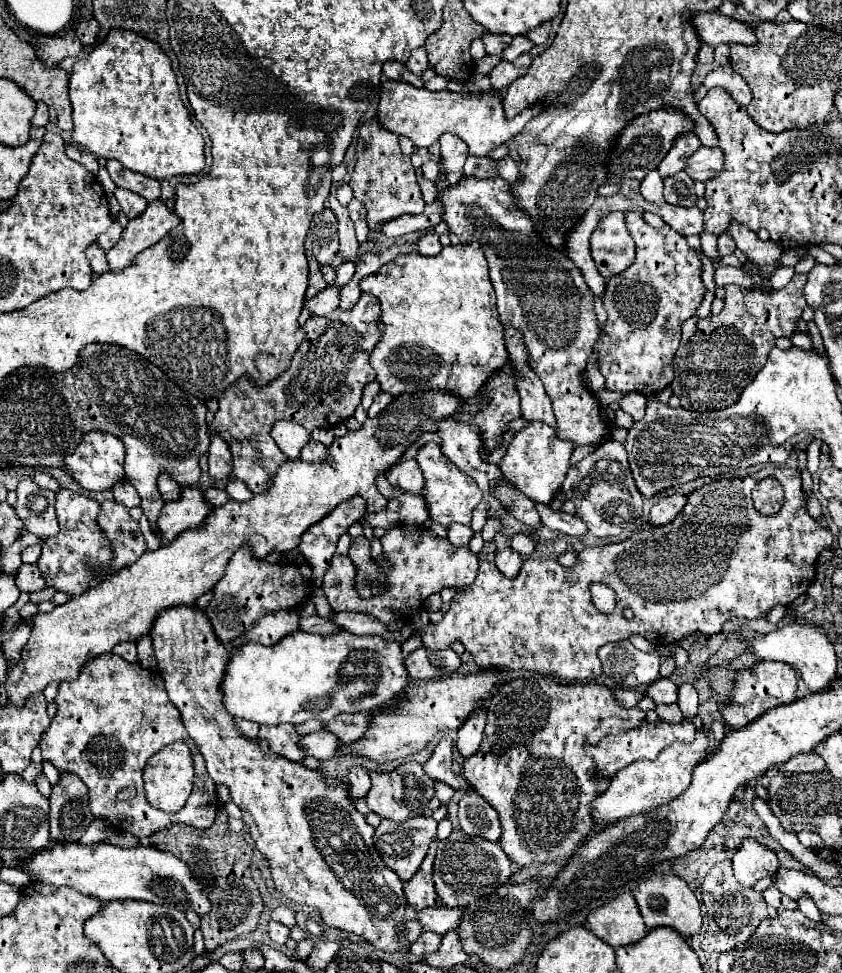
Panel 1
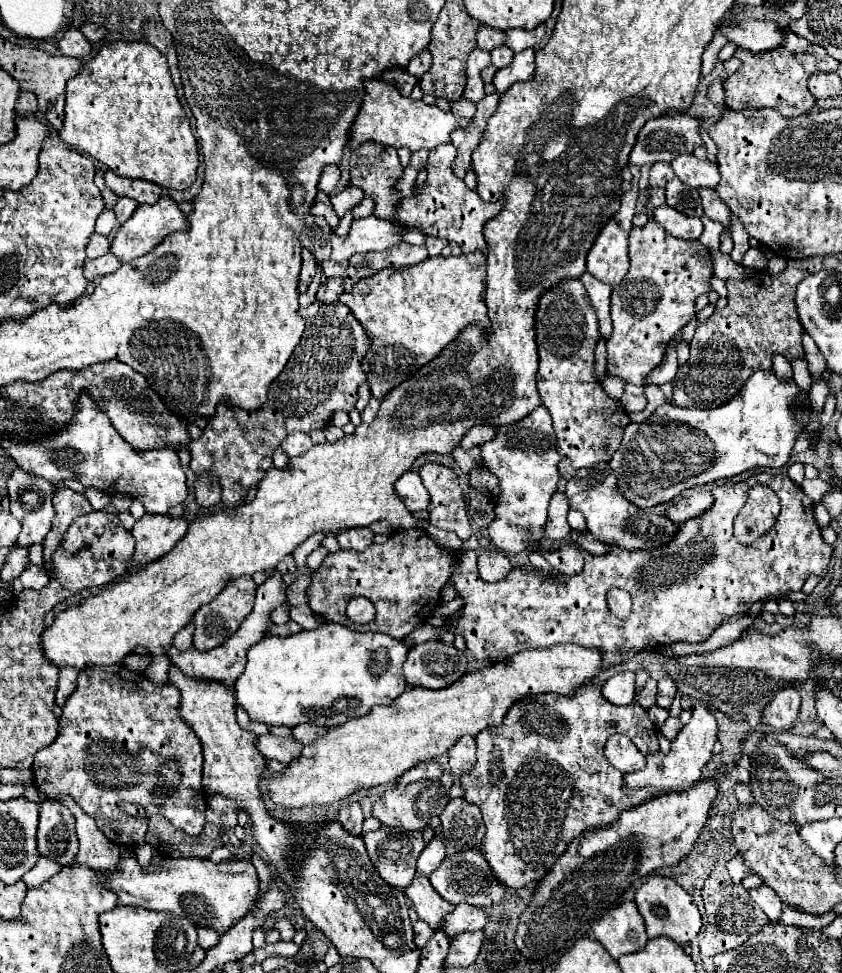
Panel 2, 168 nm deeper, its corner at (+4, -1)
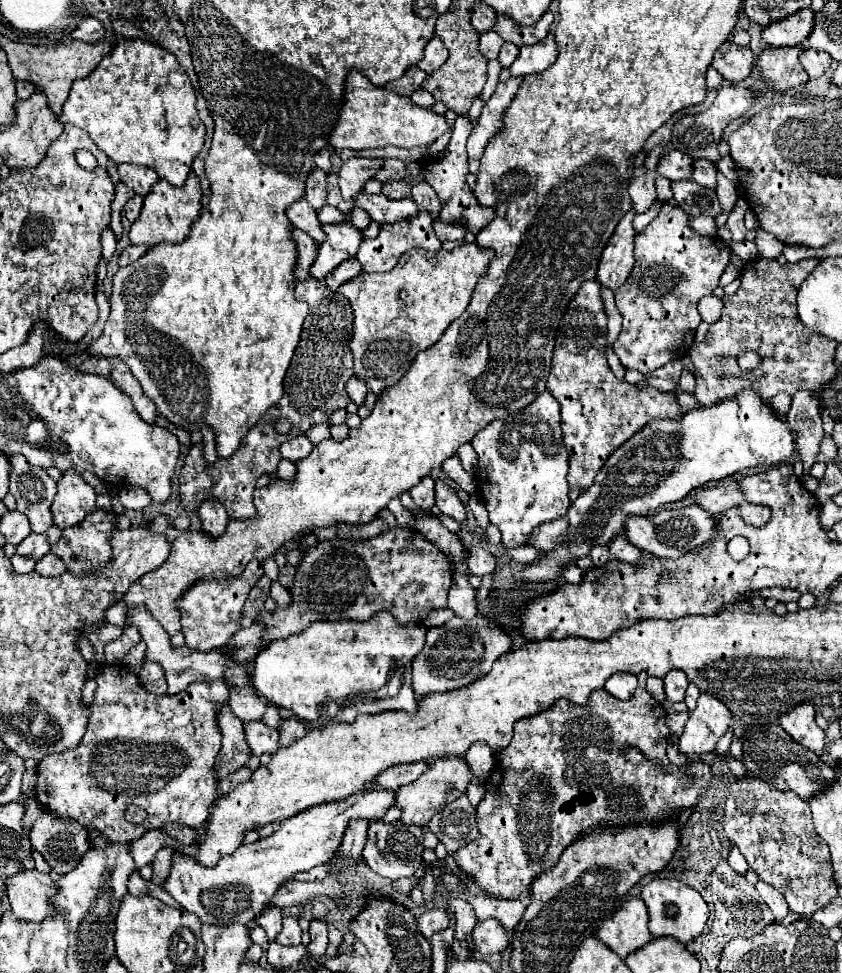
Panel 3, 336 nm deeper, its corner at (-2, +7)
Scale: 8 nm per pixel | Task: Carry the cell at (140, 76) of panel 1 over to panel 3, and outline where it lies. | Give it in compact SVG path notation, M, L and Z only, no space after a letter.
M133 38L119 42L89 76L73 82L59 122L83 128L115 164L129 162L149 166L173 186L185 184L191 164L201 152L205 140L205 126L195 108L193 86L175 54L151 42Z

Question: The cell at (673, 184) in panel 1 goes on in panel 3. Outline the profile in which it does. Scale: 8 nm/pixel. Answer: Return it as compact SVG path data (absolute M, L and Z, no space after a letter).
M677 180L673 182L673 198L689 216L717 216L721 212L715 190L705 188L693 180Z

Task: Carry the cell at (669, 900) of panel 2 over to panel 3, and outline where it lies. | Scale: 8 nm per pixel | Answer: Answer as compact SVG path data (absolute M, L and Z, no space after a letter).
M655 878L649 884L641 888L641 898L649 908L649 932L657 938L671 936L683 944L693 940L701 934L705 928L705 922L709 918L707 902L701 898L697 890L687 886L681 880L669 880L669 878Z

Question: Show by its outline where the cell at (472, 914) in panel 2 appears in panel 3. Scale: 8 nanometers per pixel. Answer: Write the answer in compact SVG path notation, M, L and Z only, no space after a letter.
M479 894L479 896L469 896L467 902L473 906L477 920L495 918L509 932L517 926L517 922L521 920L525 912L523 902L519 900L503 900L503 898L491 898L491 896Z

